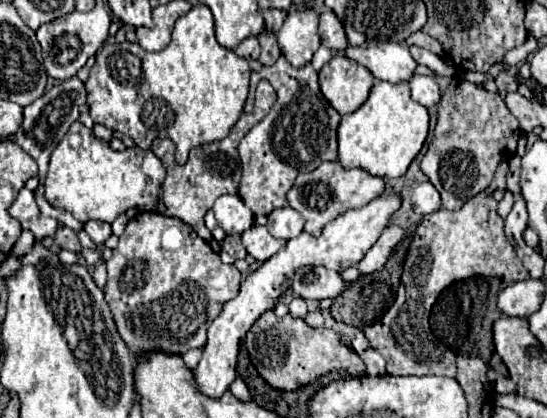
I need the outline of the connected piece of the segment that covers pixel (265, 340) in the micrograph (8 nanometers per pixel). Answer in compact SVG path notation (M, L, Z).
M267 310L247 332L245 344L261 378L277 390L297 390L331 370L345 370L351 376L365 374L363 360L339 342L337 332L329 328L311 328L305 320L293 318L291 314L277 318L273 310Z

